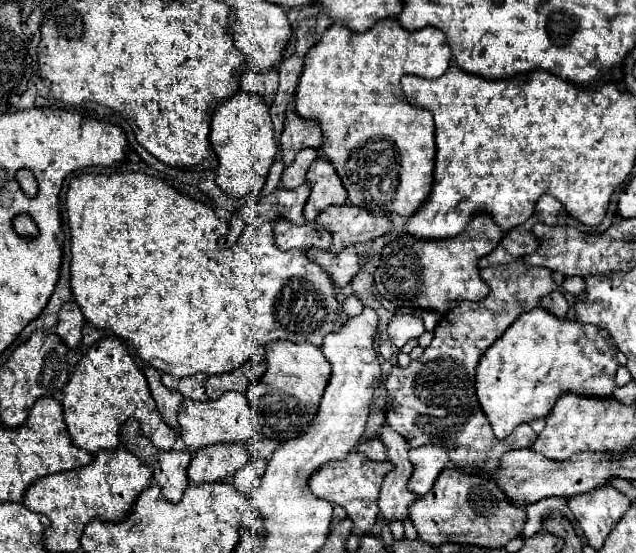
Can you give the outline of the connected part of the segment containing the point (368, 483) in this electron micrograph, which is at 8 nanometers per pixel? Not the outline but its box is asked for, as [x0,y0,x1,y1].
[309,451,393,535]

